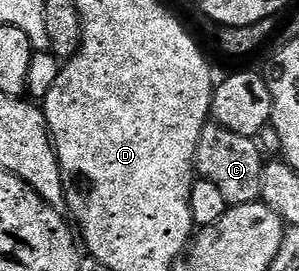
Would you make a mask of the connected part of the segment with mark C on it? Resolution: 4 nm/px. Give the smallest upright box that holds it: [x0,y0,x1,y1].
[193,123,267,206]

